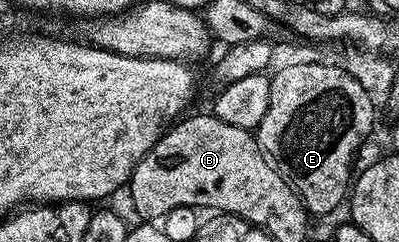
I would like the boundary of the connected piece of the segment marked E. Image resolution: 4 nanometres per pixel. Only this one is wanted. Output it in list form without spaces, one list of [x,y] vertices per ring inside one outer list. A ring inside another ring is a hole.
[[[292,64],[291,66],[283,66],[275,69],[275,74],[270,78],[271,100],[268,104],[268,110],[264,114],[264,118],[256,129],[256,137],[259,146],[263,151],[276,163],[277,169],[281,171],[287,182],[298,191],[302,202],[305,204],[307,211],[311,215],[314,214],[330,214],[338,205],[345,203],[348,198],[348,191],[352,186],[352,173],[350,174],[350,166],[355,165],[358,149],[367,138],[371,137],[374,126],[374,102],[370,99],[371,91],[358,83],[347,70],[341,70],[336,67],[326,67],[324,64]]]

